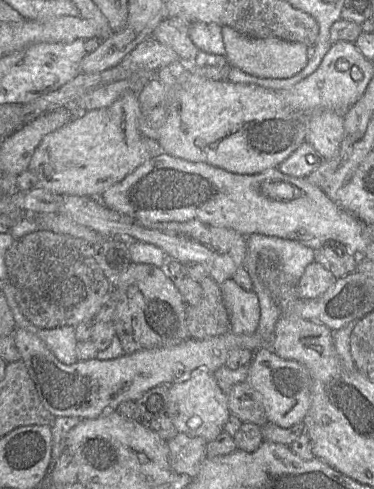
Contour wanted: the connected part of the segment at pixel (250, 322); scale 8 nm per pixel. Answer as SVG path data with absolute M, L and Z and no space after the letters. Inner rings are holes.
M232 279L220 284L220 289L229 315L229 331L238 335L251 335L257 332L260 316L257 294L242 289Z

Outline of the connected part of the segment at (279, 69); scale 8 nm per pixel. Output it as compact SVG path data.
M222 26L226 59L232 68L260 78L290 78L302 71L308 63L307 46L279 38L252 38L229 26Z

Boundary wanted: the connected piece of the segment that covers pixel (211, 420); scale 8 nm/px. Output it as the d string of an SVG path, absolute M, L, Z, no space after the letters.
M197 368L184 379L168 386L166 415L171 419L178 433L200 437L208 443L223 431L229 418L227 395L218 386L213 373L204 368Z

